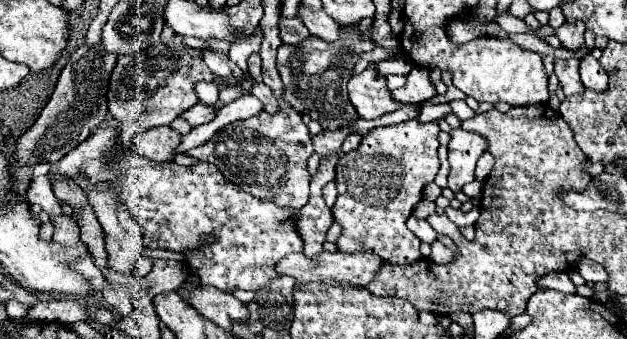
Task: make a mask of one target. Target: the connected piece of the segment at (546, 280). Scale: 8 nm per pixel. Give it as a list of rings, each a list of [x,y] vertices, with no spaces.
[[[551,271],[551,275],[545,275],[543,279],[537,279],[539,289],[559,289],[563,293],[575,293],[575,285],[569,279],[569,271]]]

